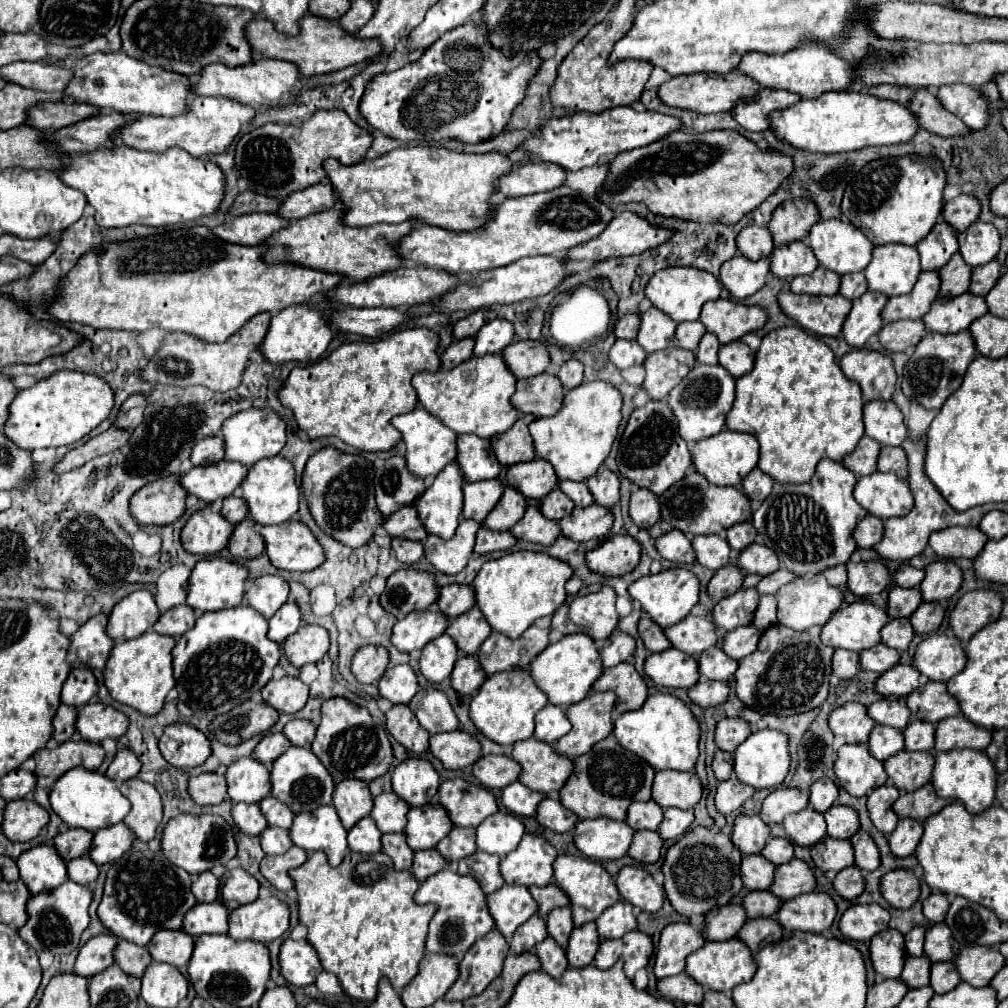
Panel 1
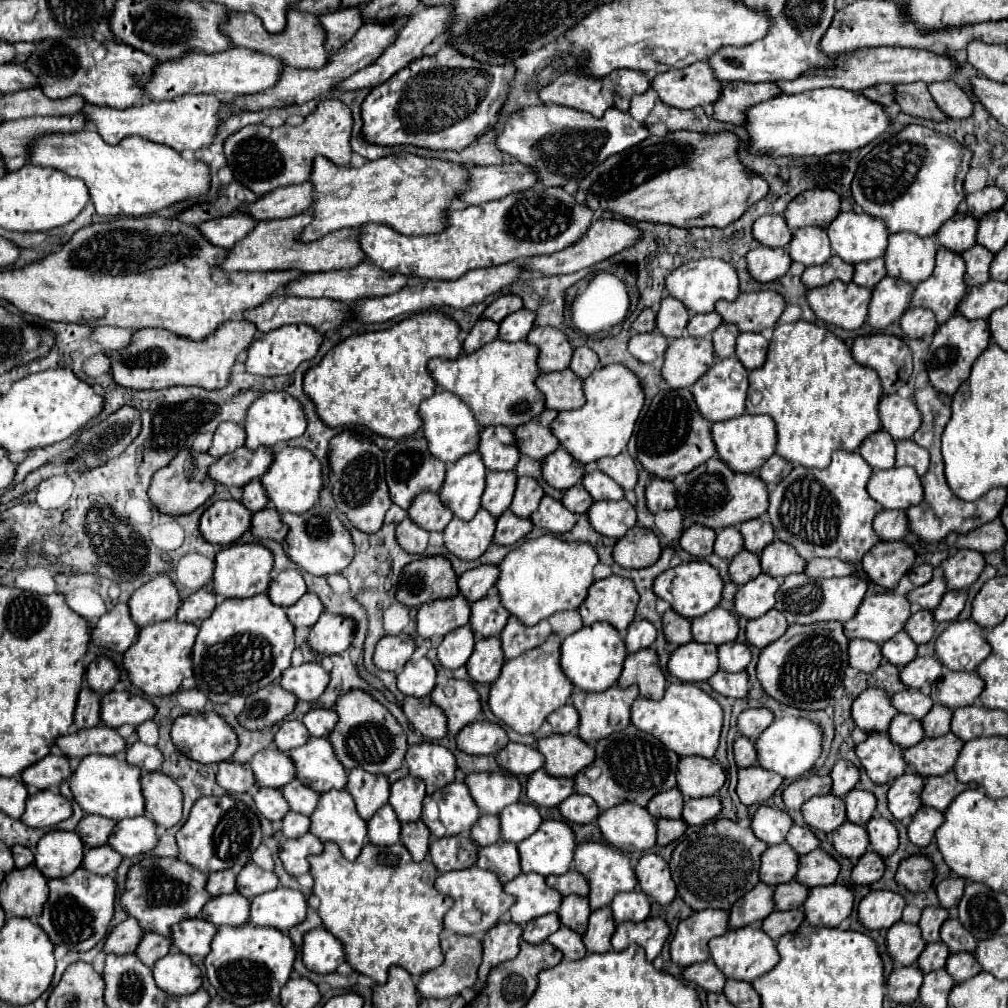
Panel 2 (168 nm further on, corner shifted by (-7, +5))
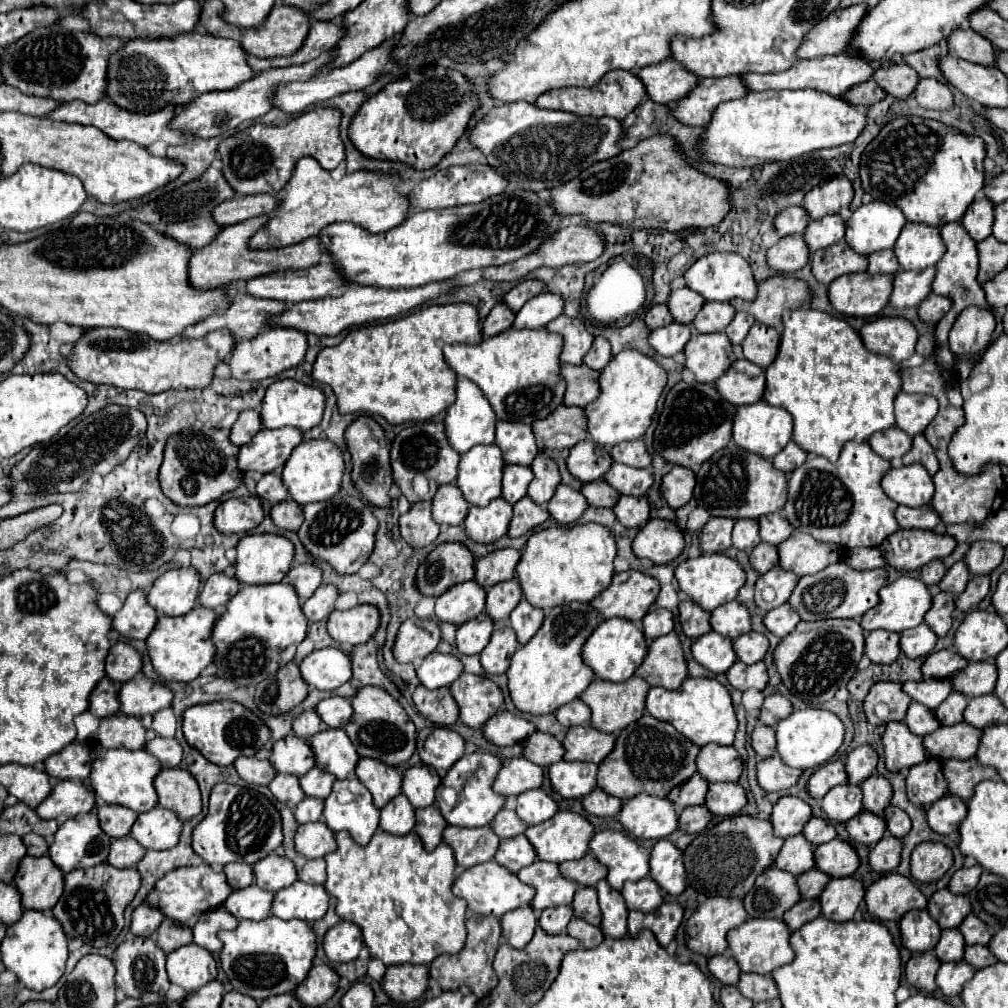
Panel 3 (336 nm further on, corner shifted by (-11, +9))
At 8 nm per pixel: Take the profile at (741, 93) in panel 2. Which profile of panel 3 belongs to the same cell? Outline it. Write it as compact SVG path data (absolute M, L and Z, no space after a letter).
M730 75L722 79L700 79L690 95L674 105L672 115L682 123L706 127L720 103L744 97L748 91L750 89L746 87L744 79L740 79L740 75Z

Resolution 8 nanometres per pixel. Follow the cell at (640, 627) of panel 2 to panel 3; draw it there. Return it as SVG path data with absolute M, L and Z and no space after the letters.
M650 609L642 619L642 631L648 641L654 641L656 637L670 633L672 627L674 627L674 619L672 613L666 609Z

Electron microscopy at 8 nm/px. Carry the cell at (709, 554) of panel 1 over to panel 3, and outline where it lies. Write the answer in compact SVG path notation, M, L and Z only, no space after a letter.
M740 519L734 523L732 529L732 545L742 551L752 551L760 543L758 535L758 523L756 519Z

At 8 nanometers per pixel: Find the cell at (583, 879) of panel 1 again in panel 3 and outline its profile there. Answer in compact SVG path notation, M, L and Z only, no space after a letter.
M622 831L596 833L590 841L590 851L606 865L606 881L614 891L620 891L626 879L640 881L648 875L648 855L644 847Z

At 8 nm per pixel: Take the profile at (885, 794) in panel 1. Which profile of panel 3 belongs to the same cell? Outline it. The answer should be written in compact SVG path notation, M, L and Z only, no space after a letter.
M928 759L910 767L906 777L908 799L918 807L930 807L938 797L946 795L946 781L942 779L942 763Z

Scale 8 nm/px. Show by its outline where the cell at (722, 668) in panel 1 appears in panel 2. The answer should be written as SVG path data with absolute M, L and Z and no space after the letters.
M730 641L718 647L718 659L720 659L720 669L728 673L740 673L752 661L752 651L746 643Z

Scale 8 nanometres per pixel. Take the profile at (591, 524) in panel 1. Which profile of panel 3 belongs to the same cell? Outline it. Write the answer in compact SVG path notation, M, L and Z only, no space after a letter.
M620 497L612 511L624 527L642 527L650 519L648 497Z

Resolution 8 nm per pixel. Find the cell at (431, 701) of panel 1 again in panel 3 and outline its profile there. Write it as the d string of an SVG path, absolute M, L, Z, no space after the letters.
M462 673L450 685L450 693L460 707L460 721L472 729L480 729L504 703L500 687L484 677Z

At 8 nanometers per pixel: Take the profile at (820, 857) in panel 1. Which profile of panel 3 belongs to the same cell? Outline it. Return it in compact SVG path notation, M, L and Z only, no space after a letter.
M862 811L860 815L852 817L846 823L848 835L852 841L862 843L862 845L872 845L878 843L884 835L886 835L886 827L884 827L884 819L878 815L870 815L868 811Z

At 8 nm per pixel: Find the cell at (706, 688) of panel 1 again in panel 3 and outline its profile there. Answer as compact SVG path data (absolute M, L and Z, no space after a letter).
M736 661L728 673L728 683L738 689L738 691L746 691L746 689L758 689L762 691L768 683L768 673L766 673L766 665L754 663L754 665L744 665L742 661Z

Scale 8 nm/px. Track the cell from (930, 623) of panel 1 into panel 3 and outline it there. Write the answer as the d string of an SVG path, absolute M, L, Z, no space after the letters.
M982 575L980 577L972 577L968 581L966 591L956 597L956 609L960 609L960 611L974 609L986 597L988 589L990 589L990 577L988 575L986 577L982 577Z

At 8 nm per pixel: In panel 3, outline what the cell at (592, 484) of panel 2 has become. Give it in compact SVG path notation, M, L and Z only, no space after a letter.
M612 463L610 471L604 475L604 481L620 495L642 497L652 485L652 473L648 469L634 469L620 463Z

